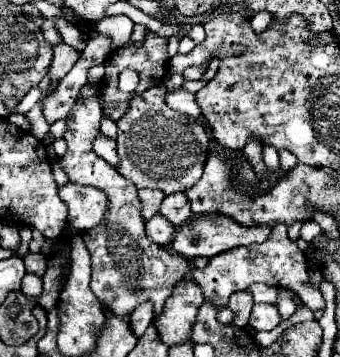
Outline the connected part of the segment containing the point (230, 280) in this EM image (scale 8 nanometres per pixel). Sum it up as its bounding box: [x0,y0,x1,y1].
[192,225,324,311]

